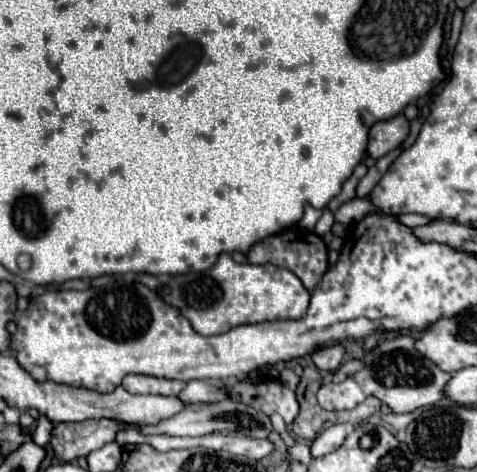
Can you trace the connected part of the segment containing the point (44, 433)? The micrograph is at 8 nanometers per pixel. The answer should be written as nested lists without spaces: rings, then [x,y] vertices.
[[[41,415],[39,421],[37,421],[37,427],[35,427],[33,441],[35,441],[37,445],[45,447],[45,445],[49,443],[49,439],[51,439],[51,431],[53,431],[53,427],[55,427],[55,425],[53,425],[45,415]]]

